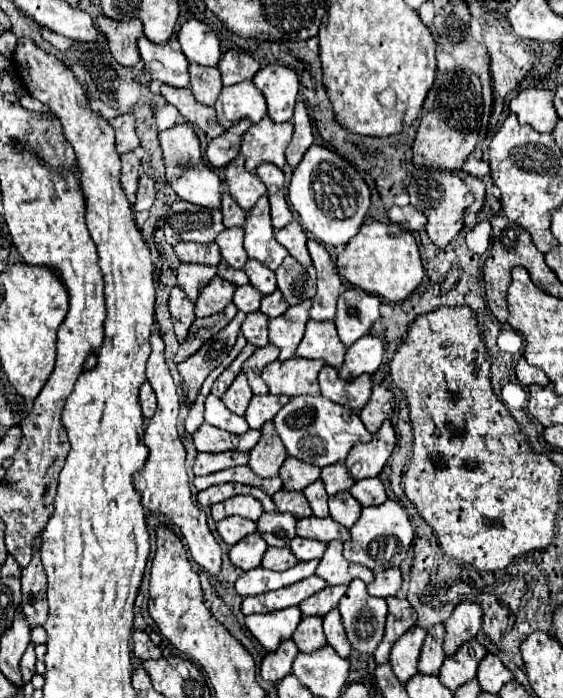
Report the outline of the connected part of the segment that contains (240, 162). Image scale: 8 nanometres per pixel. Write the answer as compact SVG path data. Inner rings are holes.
M236 156L228 166L226 166L226 184L232 194L232 198L244 208L250 210L256 200L266 194L266 186L254 172L246 172L244 168L244 158Z

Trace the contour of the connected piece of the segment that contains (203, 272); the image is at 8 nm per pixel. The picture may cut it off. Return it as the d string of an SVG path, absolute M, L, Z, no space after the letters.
M180 264L178 266L178 286L186 292L186 296L196 302L204 286L216 276L216 266L204 264Z

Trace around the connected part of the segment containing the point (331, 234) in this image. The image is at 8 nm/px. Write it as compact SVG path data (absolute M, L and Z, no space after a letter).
M312 144L296 166L288 186L288 198L300 216L300 224L326 246L344 246L356 236L370 206L370 190L354 166L318 144Z

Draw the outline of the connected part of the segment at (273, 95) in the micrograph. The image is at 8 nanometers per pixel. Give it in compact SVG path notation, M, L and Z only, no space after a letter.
M268 64L256 72L252 82L266 98L268 116L274 122L288 122L294 114L300 86L296 72L282 64Z

